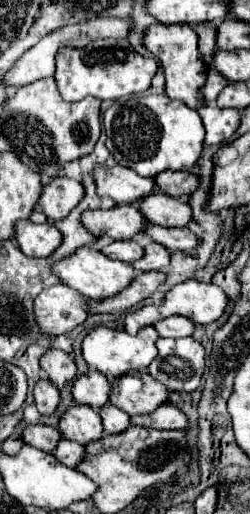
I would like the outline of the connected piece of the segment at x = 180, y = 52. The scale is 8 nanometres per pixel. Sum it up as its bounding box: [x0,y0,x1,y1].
[144,24,208,110]

